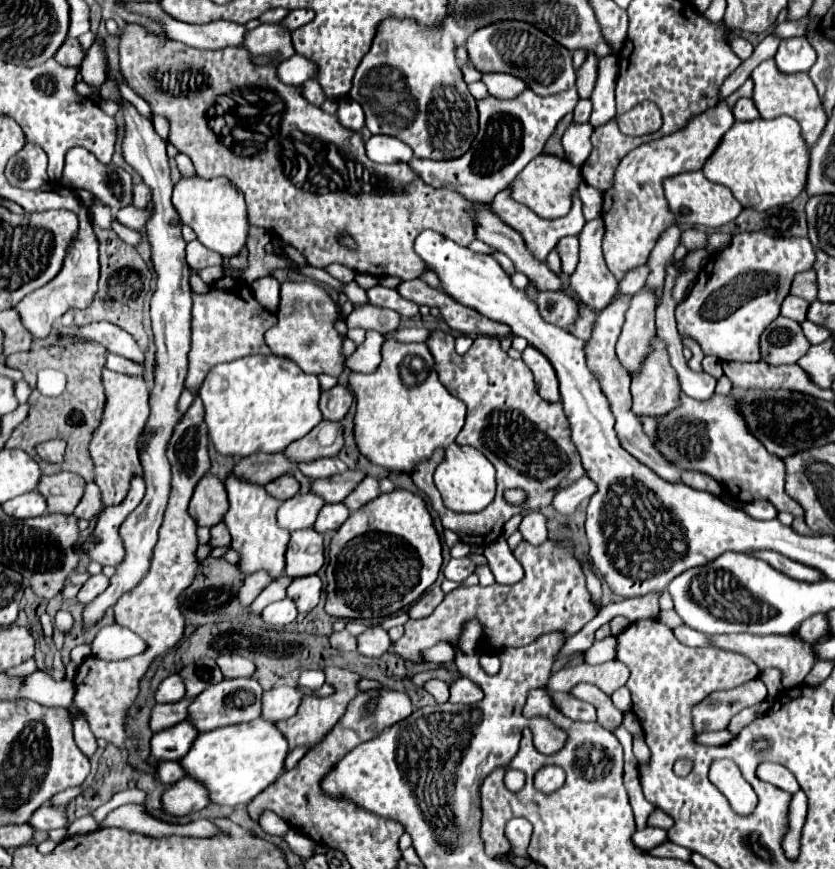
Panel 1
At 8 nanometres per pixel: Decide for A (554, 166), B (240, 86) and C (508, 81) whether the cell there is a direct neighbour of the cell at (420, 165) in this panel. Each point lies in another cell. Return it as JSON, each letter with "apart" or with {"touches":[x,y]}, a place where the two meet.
{"A":{"touches":[523,167]},"B":{"touches":[441,188]},"C":{"touches":[506,98]}}

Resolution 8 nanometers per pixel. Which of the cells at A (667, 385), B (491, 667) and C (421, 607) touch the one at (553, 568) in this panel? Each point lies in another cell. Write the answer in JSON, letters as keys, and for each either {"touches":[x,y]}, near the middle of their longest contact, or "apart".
{"A":"apart","B":{"touches":[489,651]},"C":{"touches":[431,613]}}

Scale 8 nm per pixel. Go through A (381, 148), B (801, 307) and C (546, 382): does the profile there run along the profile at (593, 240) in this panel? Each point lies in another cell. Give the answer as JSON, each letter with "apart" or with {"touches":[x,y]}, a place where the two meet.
{"A":"apart","B":"apart","C":"apart"}

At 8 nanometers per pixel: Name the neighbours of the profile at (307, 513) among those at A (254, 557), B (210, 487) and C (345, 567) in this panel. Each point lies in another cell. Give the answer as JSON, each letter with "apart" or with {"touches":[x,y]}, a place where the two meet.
{"A":{"touches":[276,519]},"B":"apart","C":"apart"}

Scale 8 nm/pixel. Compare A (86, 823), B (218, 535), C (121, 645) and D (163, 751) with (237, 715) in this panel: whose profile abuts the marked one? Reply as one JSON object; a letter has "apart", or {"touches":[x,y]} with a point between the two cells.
{"A":"apart","B":"apart","C":"apart","D":{"touches":[192,725]}}

